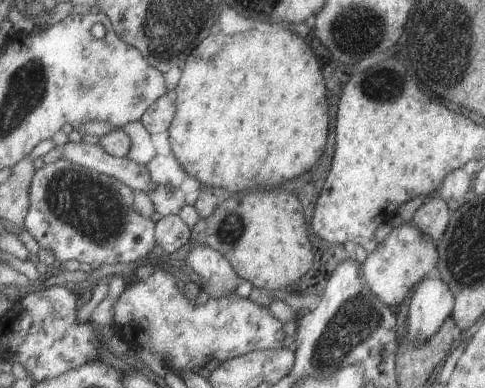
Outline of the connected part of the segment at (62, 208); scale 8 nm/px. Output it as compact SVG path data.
M60 158L36 171L31 190L31 211L24 219L24 225L40 248L53 253L57 263L73 259L73 261L87 263L92 268L116 263L139 264L151 257L158 243L156 223L137 213L136 197L136 191L129 185L99 171Z

